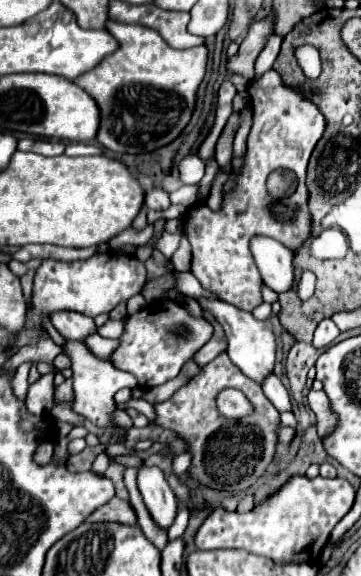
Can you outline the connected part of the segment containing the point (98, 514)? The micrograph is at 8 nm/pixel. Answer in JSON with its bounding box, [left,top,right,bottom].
[88,497,136,525]

